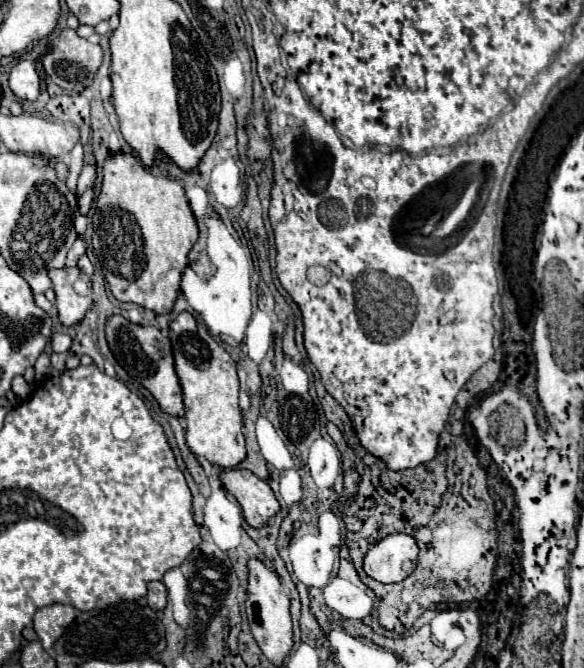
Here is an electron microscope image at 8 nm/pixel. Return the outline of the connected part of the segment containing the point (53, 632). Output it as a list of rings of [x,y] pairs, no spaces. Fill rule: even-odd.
[[[49,605],[35,613],[33,617],[33,629],[39,635],[43,649],[51,651],[53,643],[63,635],[63,631],[69,627],[69,623],[75,619],[75,609],[71,605]]]

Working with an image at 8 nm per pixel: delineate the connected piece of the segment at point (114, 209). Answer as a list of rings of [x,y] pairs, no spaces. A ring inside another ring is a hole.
[[[111,155],[103,165],[103,185],[93,213],[93,249],[101,255],[103,275],[111,287],[111,293],[119,301],[131,301],[159,315],[171,313],[179,295],[183,269],[189,265],[187,253],[197,241],[197,221],[187,203],[185,191],[179,181],[171,181],[165,175],[151,173],[149,167],[139,163],[133,155]]]

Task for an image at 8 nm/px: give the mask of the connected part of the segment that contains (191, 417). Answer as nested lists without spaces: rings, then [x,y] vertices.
[[[181,313],[173,323],[173,357],[175,371],[183,385],[185,401],[185,443],[195,457],[205,457],[209,463],[231,469],[245,459],[243,417],[239,409],[239,377],[237,363],[231,355],[209,337],[207,329],[191,313]]]

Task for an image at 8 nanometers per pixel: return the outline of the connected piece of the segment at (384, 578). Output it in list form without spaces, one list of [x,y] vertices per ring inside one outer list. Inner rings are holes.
[[[393,533],[375,543],[365,555],[365,573],[379,583],[401,583],[417,563],[419,547],[411,535]]]

